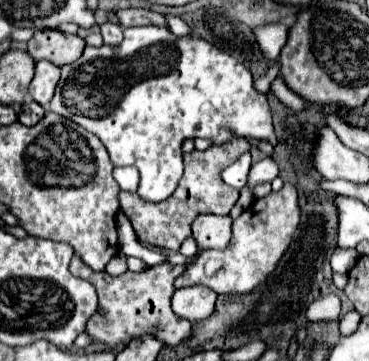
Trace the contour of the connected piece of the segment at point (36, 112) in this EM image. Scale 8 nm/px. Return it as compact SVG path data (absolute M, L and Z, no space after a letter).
M28 100L28 102L22 104L22 108L18 112L18 122L24 124L24 126L34 126L44 118L44 114L46 112L44 112L44 108L40 104L34 104L32 100Z

